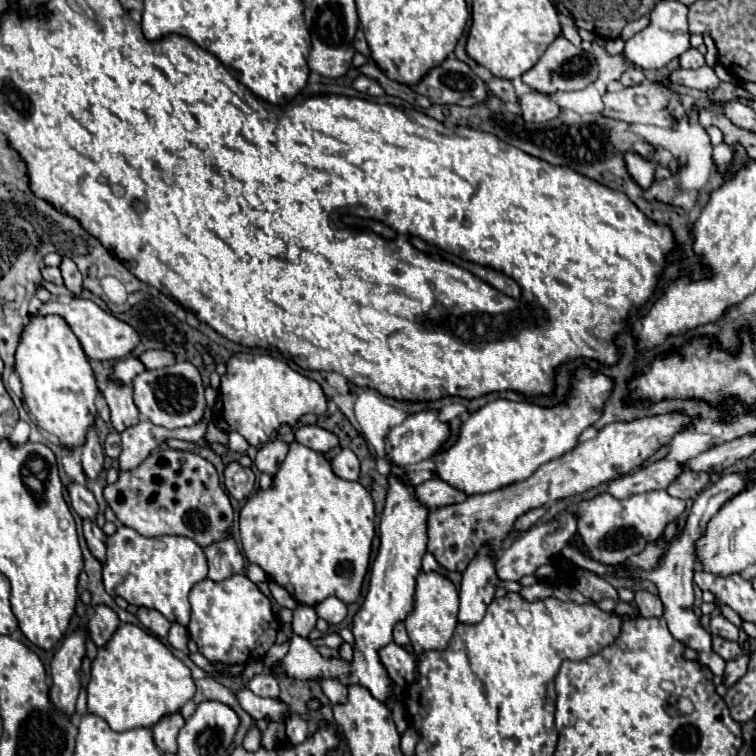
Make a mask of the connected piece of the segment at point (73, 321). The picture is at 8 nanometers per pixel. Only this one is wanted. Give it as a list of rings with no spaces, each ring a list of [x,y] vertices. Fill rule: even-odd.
[[[74,296],[70,302],[60,302],[60,300],[52,298],[52,300],[44,302],[42,308],[38,310],[38,316],[48,316],[48,314],[56,314],[68,322],[68,326],[78,336],[82,350],[86,352],[86,356],[90,360],[118,360],[118,358],[128,356],[134,350],[134,346],[138,344],[138,334],[132,326],[128,326],[126,322],[104,312],[100,306],[96,306],[92,300],[86,300],[86,298]]]

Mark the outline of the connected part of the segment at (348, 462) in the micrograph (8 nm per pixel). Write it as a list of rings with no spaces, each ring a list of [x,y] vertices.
[[[342,448],[332,460],[330,460],[332,472],[344,480],[358,480],[360,474],[360,462],[354,456],[350,448]]]

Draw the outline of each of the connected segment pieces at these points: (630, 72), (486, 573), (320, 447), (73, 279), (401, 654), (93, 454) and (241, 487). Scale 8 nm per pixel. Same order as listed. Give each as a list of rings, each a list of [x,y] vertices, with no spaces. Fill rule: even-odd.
[[[628,68],[624,74],[622,74],[622,78],[620,78],[620,82],[622,82],[622,86],[634,86],[634,84],[640,84],[640,82],[644,82],[646,80],[646,76],[644,76],[644,72],[642,72],[642,68]]]
[[[482,548],[462,574],[458,620],[464,624],[478,624],[488,604],[494,600],[498,582],[494,560],[488,556],[486,548]]]
[[[296,426],[294,440],[316,452],[326,452],[326,450],[338,446],[338,438],[320,426]]]
[[[64,256],[62,258],[62,264],[60,264],[60,270],[62,270],[62,278],[64,278],[66,288],[70,292],[74,292],[74,294],[80,294],[80,290],[82,290],[82,274],[76,268],[76,264],[72,264],[72,260],[68,260]]]
[[[388,644],[380,650],[380,660],[386,666],[390,678],[400,686],[406,688],[418,680],[418,662],[416,656],[410,654],[406,648],[398,644]]]
[[[90,428],[88,440],[82,448],[82,468],[84,468],[88,482],[94,482],[100,476],[102,464],[104,464],[104,452],[98,442],[98,432],[96,432],[96,428]]]
[[[236,462],[226,466],[224,480],[230,496],[234,496],[236,500],[244,500],[254,492],[254,472],[250,468],[242,468]]]

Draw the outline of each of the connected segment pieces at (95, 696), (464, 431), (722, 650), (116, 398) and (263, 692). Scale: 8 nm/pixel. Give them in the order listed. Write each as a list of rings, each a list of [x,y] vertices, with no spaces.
[[[124,624],[114,632],[108,646],[98,648],[98,656],[92,662],[92,678],[88,682],[86,694],[88,712],[104,718],[112,730],[124,732],[130,728],[152,728],[164,716],[180,712],[180,708],[196,694],[196,684],[190,676],[190,670],[162,642],[158,642],[154,636],[148,636],[148,632],[138,626]]]
[[[580,368],[572,380],[572,392],[564,406],[548,410],[530,402],[488,402],[480,410],[472,412],[466,422],[462,422],[460,434],[448,450],[432,456],[436,466],[434,474],[466,496],[494,492],[508,484],[526,480],[532,472],[536,472],[536,468],[540,468],[540,464],[560,458],[576,446],[580,432],[600,416],[602,404],[610,390],[610,378]]]
[[[714,636],[712,646],[714,646],[714,652],[720,654],[724,660],[736,660],[738,656],[742,656],[742,648],[738,642],[730,642],[730,640],[722,640]]]
[[[108,380],[104,398],[110,406],[112,426],[116,428],[116,432],[124,432],[124,428],[130,428],[132,424],[140,422],[138,408],[132,400],[132,386],[124,386],[124,384]]]
[[[268,672],[250,678],[248,688],[250,688],[254,694],[258,694],[258,696],[278,698],[278,680],[276,680],[272,674],[268,674]]]

